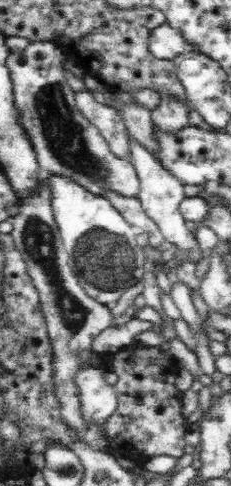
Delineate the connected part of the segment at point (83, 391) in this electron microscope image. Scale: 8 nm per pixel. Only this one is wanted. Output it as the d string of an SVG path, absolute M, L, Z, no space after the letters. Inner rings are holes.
M83 366L75 381L84 419L88 425L96 424L102 431L101 423L107 421L118 405L115 388L104 381L104 372L103 368Z

